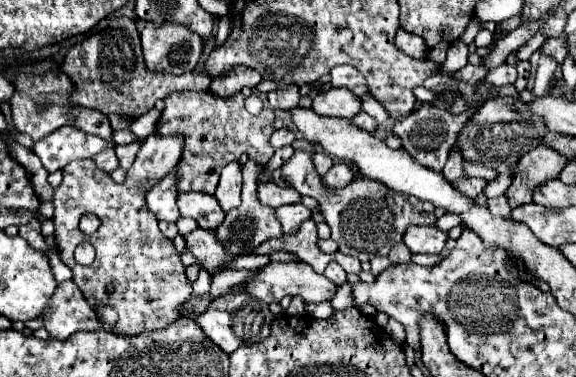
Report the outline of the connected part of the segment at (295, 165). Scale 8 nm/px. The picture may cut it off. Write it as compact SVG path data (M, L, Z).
M295 152L295 156L281 168L281 178L285 178L297 192L311 196L319 202L321 214L331 228L331 238L339 244L339 250L355 256L359 260L371 260L373 256L387 256L391 246L403 238L403 232L411 224L435 226L435 206L421 202L419 198L409 198L405 194L393 194L393 190L373 182L371 178L359 176L347 186L347 190L333 190L323 184L313 168L311 154Z

